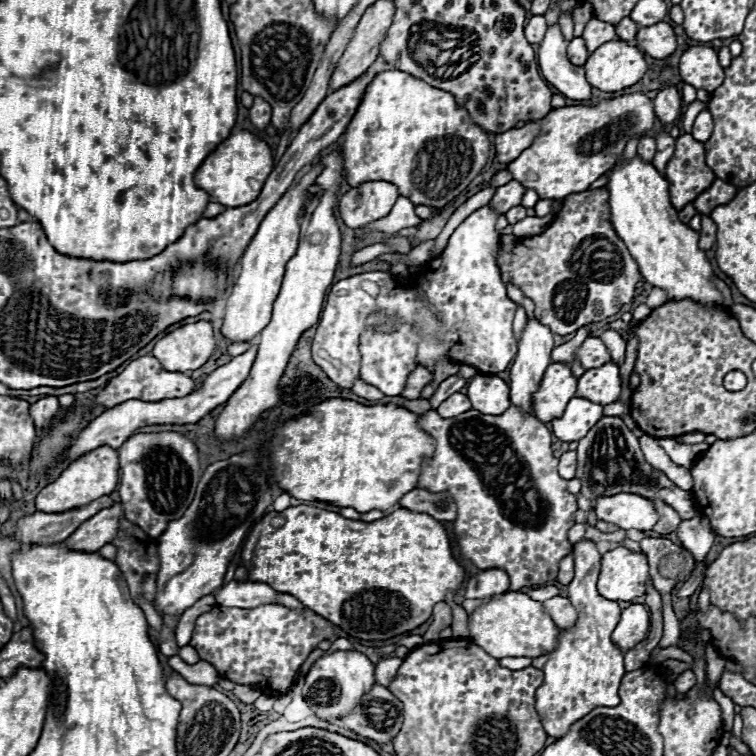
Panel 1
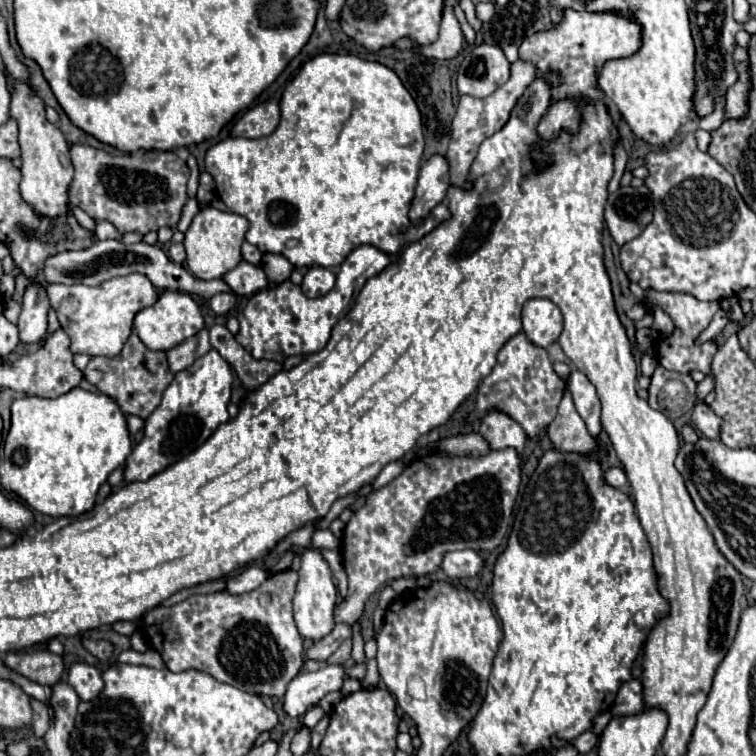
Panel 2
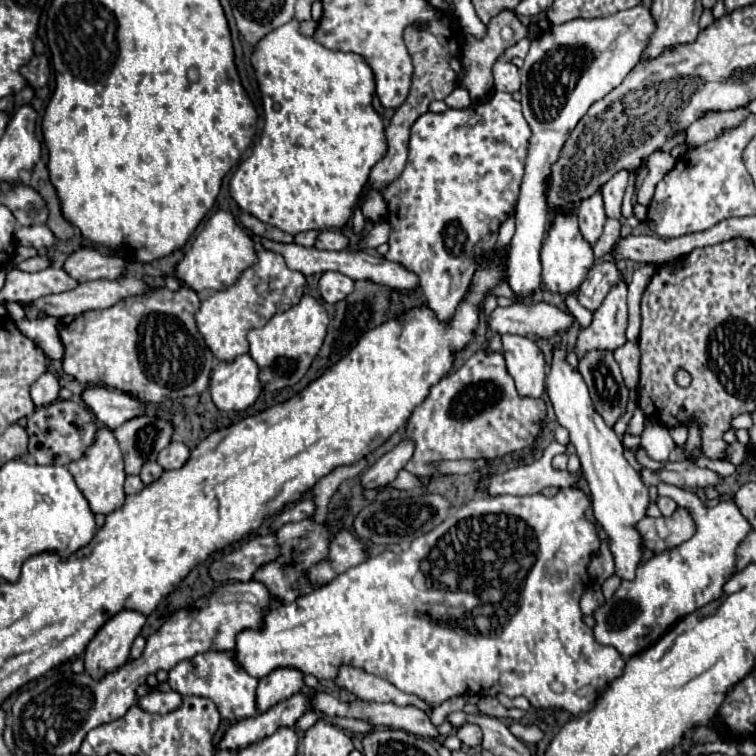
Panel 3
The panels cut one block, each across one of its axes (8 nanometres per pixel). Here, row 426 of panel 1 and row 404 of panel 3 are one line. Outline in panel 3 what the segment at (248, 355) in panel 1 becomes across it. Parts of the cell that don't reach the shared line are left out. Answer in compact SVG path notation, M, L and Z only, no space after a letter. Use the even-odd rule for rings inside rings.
M88 386L82 390L84 404L92 410L98 422L102 422L108 428L118 428L122 422L144 414L144 406L130 398L128 394L108 390L104 386Z

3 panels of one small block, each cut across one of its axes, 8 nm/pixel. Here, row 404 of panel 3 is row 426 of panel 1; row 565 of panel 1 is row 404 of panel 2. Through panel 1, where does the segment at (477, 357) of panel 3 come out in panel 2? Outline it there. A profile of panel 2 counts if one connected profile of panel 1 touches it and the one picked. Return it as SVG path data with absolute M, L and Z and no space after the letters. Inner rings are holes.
M520 332L500 348L496 366L482 380L478 388L476 408L462 420L462 424L468 426L480 422L490 410L502 410L522 426L526 438L538 440L538 436L554 420L554 414L558 410L564 392L566 392L566 380L562 380L554 372L546 350L530 344L524 332Z

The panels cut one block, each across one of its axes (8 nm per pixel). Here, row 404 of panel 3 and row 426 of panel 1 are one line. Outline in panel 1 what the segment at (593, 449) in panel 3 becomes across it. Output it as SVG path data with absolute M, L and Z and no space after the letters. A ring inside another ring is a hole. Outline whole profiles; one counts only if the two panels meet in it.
M572 398L566 412L552 420L552 434L562 442L576 442L602 418L602 404L586 398Z

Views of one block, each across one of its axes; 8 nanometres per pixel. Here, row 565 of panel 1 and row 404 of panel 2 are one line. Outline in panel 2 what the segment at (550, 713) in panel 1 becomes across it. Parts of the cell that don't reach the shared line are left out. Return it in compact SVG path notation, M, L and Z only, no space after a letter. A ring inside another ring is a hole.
M572 370L572 374L568 376L568 390L572 394L572 400L576 404L578 414L584 418L590 434L598 436L602 426L600 426L600 400L596 396L596 390L592 386L592 382L580 372L580 370Z

